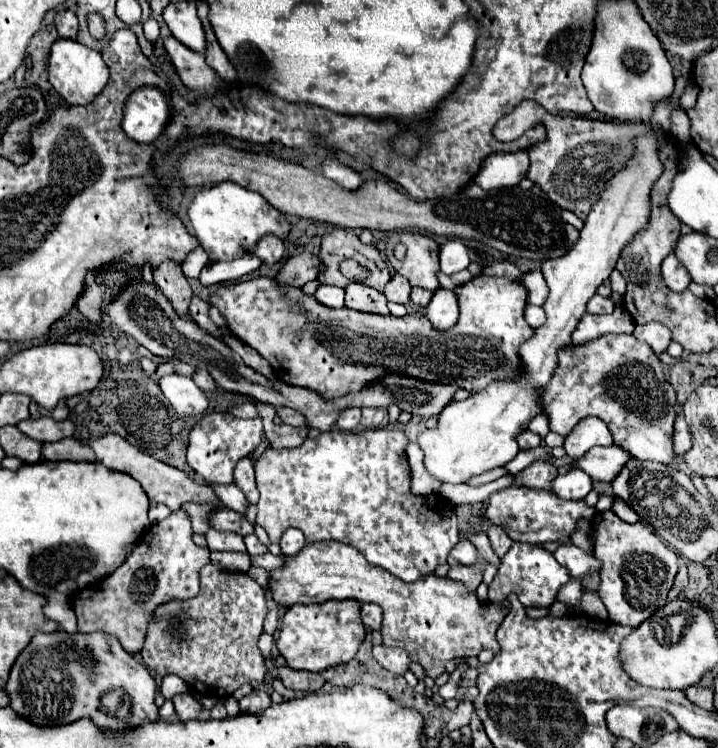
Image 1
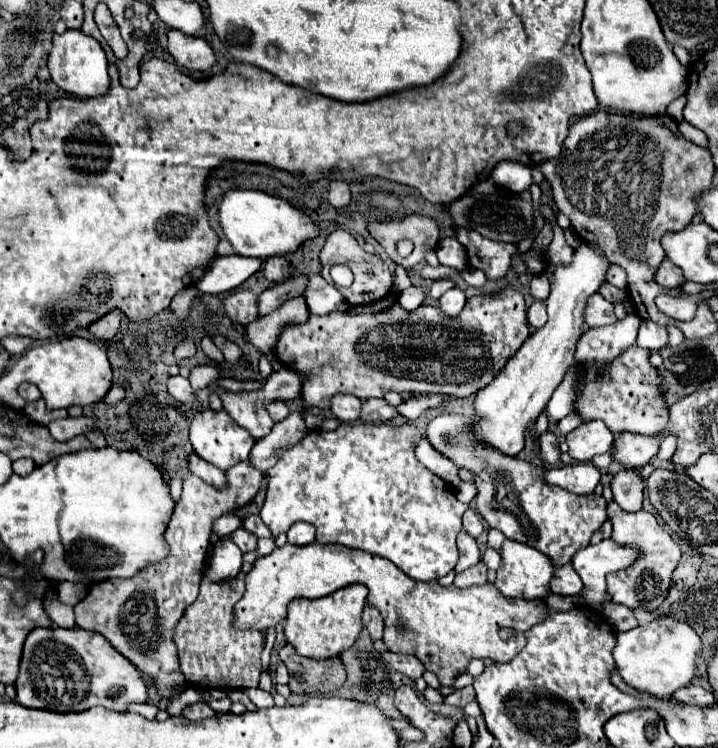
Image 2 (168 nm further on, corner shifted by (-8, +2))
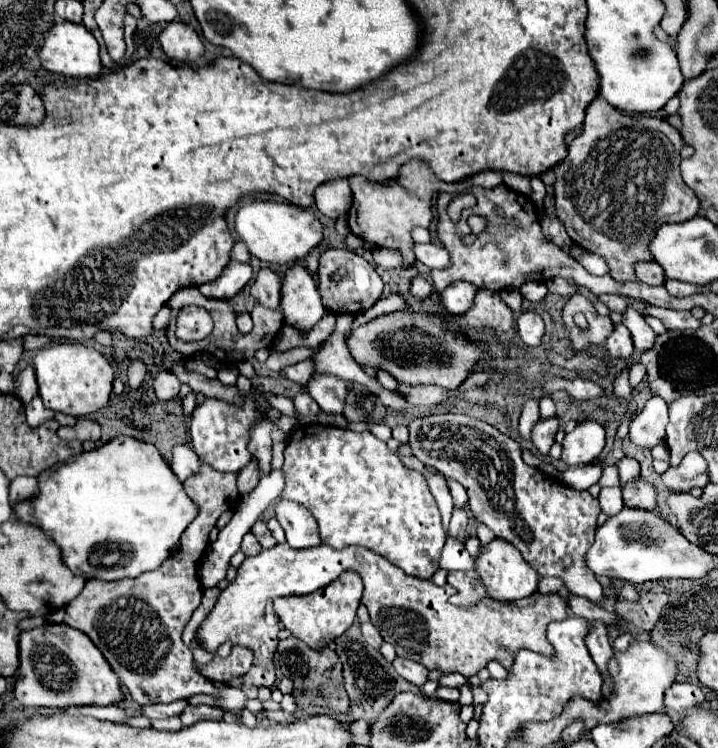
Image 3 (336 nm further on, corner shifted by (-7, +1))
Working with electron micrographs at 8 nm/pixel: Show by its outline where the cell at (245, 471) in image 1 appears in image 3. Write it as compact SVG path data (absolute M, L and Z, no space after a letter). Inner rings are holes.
M200 461L198 473L184 481L184 489L188 497L200 505L200 513L184 531L180 551L166 559L158 569L134 579L88 579L82 593L66 605L64 623L84 631L96 643L112 671L118 675L122 687L130 691L136 703L172 703L196 693L206 693L214 697L217 706L240 719L248 697L240 689L230 689L226 685L216 687L208 679L200 677L192 667L192 651L182 641L182 631L202 599L198 561L208 547L208 535L218 517L238 501L236 473L220 473Z

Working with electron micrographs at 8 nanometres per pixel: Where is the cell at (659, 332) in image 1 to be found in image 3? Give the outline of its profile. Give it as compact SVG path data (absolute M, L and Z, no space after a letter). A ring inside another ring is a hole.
M628 307L626 313L622 313L622 325L628 327L636 351L652 349L652 345L656 341L656 333L646 325L642 313L638 313L634 307Z

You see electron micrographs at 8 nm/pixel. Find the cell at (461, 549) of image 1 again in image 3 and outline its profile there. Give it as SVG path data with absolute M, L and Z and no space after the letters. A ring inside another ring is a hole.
M454 507L452 519L450 519L450 533L452 537L464 541L466 539L466 525L468 525L468 515L462 507Z

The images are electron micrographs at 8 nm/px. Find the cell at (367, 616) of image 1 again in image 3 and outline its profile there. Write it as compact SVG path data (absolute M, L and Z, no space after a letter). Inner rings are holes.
M362 623L362 635L364 635L364 639L366 639L374 649L380 649L382 637L380 637L378 629L376 629L372 623Z

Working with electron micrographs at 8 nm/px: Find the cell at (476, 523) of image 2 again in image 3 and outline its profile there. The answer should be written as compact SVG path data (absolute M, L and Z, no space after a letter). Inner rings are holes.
M446 479L446 483L448 483L448 489L450 489L450 493L452 493L454 505L456 505L456 507L464 507L466 501L468 501L468 495L466 495L464 487L462 487L458 481L454 481L454 479Z

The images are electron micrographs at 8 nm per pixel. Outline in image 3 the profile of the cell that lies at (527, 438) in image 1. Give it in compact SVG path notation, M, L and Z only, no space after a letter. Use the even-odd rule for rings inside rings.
M544 395L540 399L540 417L552 417L554 413L556 413L556 405L554 405L552 395Z

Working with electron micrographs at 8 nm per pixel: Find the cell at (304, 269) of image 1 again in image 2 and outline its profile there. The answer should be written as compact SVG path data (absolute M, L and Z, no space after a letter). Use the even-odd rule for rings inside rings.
M297 274L289 280L283 280L283 282L277 282L273 284L271 288L267 288L261 296L259 296L259 314L265 316L269 312L273 312L275 308L279 308L285 300L289 298L295 298L295 296L301 296L307 288L307 276L305 274Z

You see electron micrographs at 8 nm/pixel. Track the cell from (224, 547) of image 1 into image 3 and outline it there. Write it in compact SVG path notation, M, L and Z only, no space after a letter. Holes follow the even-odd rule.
M246 533L244 539L242 539L242 545L240 545L240 551L246 557L254 557L254 555L258 555L262 551L262 547L260 547L260 543L256 541L256 537L252 533Z

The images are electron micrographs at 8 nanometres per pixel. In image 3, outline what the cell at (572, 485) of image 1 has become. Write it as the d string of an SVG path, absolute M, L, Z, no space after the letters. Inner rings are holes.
M592 463L592 465L578 465L578 467L570 467L568 471L564 471L560 477L566 485L574 487L574 489L588 489L594 483L598 483L602 475L602 467Z

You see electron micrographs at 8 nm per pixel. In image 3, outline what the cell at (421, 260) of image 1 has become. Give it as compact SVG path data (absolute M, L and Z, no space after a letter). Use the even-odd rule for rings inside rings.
M412 159L408 163L404 163L400 167L398 177L392 183L372 183L366 177L354 175L348 179L350 189L352 189L352 207L348 211L348 227L354 235L358 235L360 239L376 245L376 247L390 247L390 249L398 249L404 259L408 261L408 265L414 263L414 255L412 255L412 237L410 231L416 225L428 227L432 221L432 197L440 191L464 191L470 187L484 187L484 189L494 189L496 185L502 185L502 173L496 171L484 171L472 177L466 177L464 181L458 183L444 183L440 181L430 167L426 165L426 161L422 159Z

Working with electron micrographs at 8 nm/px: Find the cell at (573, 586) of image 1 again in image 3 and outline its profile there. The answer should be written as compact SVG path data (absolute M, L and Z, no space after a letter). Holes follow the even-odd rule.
M544 577L538 581L538 593L558 593L564 589L564 583L556 577Z

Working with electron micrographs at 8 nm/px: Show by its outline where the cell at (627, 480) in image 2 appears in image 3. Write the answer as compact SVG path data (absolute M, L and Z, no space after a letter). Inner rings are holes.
M622 457L622 459L616 463L616 467L618 467L618 471L620 471L622 485L624 485L626 481L630 481L632 477L640 475L640 465L638 465L638 461L636 461L634 457Z

